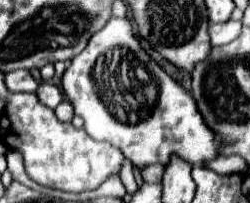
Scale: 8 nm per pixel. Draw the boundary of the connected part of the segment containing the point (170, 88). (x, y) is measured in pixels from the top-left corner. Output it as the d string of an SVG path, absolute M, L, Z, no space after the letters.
M111 18L99 32L95 32L95 36L91 36L87 48L79 56L75 56L65 70L63 92L71 100L75 114L85 120L85 132L93 140L117 146L125 154L125 158L131 160L139 170L145 170L151 164L167 166L173 154L189 162L191 166L207 164L221 156L223 148L231 144L223 140L215 130L207 128L191 94L183 90L181 84L167 76L163 68L145 54L133 34L131 22L125 18Z

